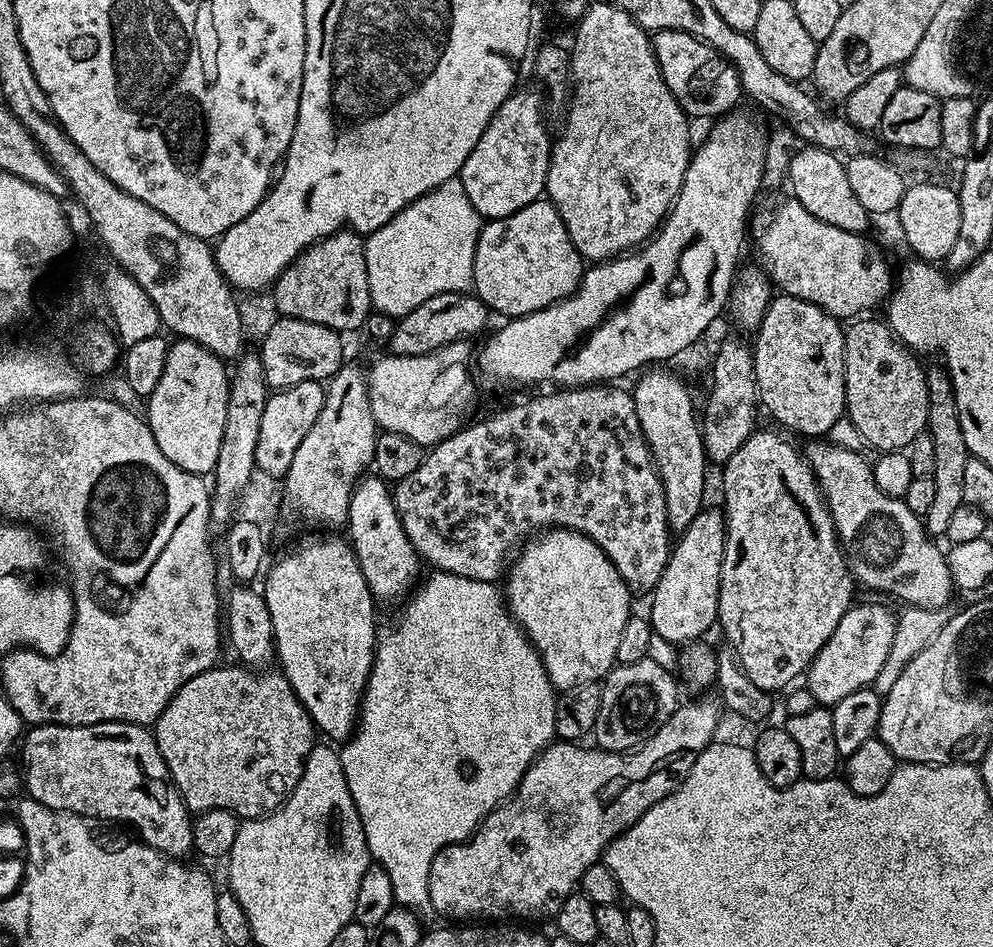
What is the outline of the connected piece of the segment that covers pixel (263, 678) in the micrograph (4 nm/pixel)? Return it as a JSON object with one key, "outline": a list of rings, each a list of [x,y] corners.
{"outline":[[[213,666],[208,671],[190,678],[175,692],[172,696],[172,701],[165,706],[162,714],[154,722],[156,745],[166,762],[166,766],[170,770],[172,783],[176,785],[181,798],[184,799],[184,805],[187,806],[189,813],[199,814],[206,810],[225,808],[235,812],[241,818],[267,816],[269,812],[276,811],[287,800],[288,795],[298,786],[300,776],[304,772],[304,761],[312,753],[314,725],[308,716],[308,711],[306,711],[300,699],[294,694],[290,682],[279,671],[273,670],[273,672],[268,672],[272,670],[264,670],[257,674],[244,666],[235,666],[236,668],[220,667]]]}

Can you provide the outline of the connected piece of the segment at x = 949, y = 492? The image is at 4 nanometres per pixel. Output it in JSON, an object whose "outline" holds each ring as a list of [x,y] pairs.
{"outline":[[[947,367],[927,369],[928,377],[928,423],[926,430],[930,438],[934,438],[934,499],[930,502],[930,510],[922,518],[925,529],[932,538],[945,535],[950,526],[950,518],[954,518],[954,510],[964,503],[964,487],[962,478],[966,474],[966,462],[970,453],[966,446],[966,438],[962,435],[962,422],[958,418],[958,402],[954,394],[952,379],[948,376]]]}

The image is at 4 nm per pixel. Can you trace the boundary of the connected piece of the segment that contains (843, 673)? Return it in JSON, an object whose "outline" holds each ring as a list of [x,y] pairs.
{"outline":[[[853,603],[842,614],[842,622],[830,634],[830,638],[818,650],[818,654],[808,665],[806,687],[814,694],[817,705],[831,706],[842,702],[859,688],[875,685],[879,671],[890,654],[891,643],[897,622],[897,613],[891,612],[884,604]]]}

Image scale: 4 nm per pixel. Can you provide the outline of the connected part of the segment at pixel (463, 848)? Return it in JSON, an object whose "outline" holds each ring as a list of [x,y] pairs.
{"outline":[[[692,698],[689,704],[681,703],[674,710],[674,714],[670,714],[670,718],[650,739],[645,740],[643,745],[635,750],[627,752],[605,752],[599,746],[591,746],[592,748],[583,748],[585,745],[580,742],[553,742],[547,748],[541,751],[536,761],[528,767],[526,774],[520,779],[520,785],[516,787],[515,792],[508,797],[507,800],[501,802],[498,807],[477,826],[475,832],[464,841],[463,844],[447,844],[440,853],[434,858],[434,862],[430,866],[430,874],[428,875],[428,902],[431,911],[436,911],[440,916],[449,916],[452,922],[492,922],[495,916],[500,916],[503,912],[512,911],[517,916],[517,921],[532,922],[528,920],[544,920],[547,918],[555,918],[558,910],[562,906],[562,902],[566,902],[566,898],[573,895],[577,891],[582,874],[586,874],[589,866],[594,866],[603,857],[604,851],[608,849],[608,843],[615,838],[621,836],[634,822],[638,822],[638,818],[642,818],[642,814],[646,814],[646,810],[650,810],[650,806],[654,806],[658,802],[662,802],[662,798],[666,798],[676,790],[676,787],[684,781],[684,776],[690,770],[690,766],[694,766],[694,762],[698,758],[698,754],[702,754],[702,750],[706,750],[709,744],[717,739],[716,727],[720,724],[720,712],[722,713],[722,704],[719,699],[700,700],[704,698]]]}

